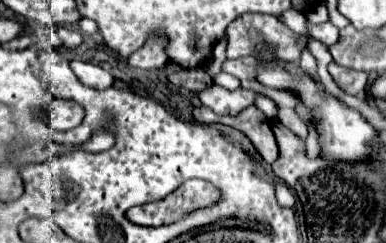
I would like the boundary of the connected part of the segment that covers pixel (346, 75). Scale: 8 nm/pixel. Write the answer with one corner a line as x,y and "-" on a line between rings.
335,62
329,64
329,74
333,76
335,84
347,94
361,94
367,86
367,74
365,72
347,70
343,66
337,66

